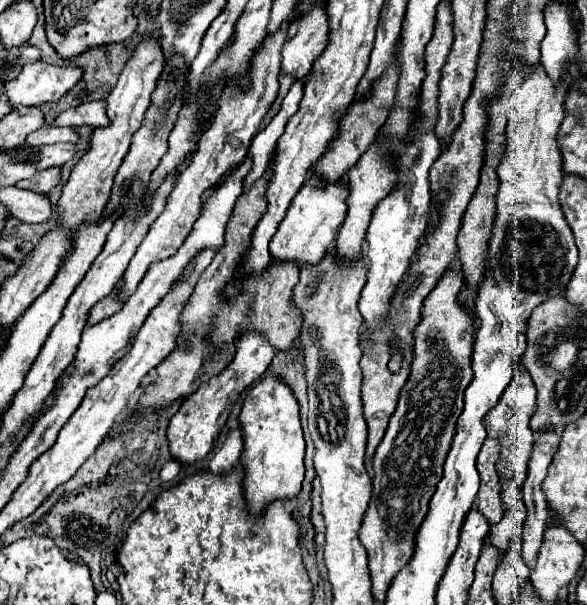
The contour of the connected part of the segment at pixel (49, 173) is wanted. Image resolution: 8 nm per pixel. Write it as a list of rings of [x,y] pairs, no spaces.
[[[50,167],[50,169],[38,171],[32,179],[20,181],[16,187],[28,189],[28,191],[36,191],[36,193],[48,193],[58,181],[60,181],[60,169],[58,167]]]

